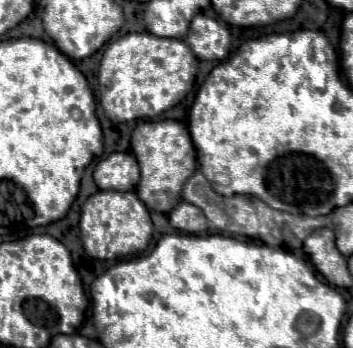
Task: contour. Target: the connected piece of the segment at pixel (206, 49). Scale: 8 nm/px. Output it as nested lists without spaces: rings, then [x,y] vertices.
[[[194,16],[184,42],[200,60],[224,60],[230,52],[231,33],[224,22],[210,16]]]

